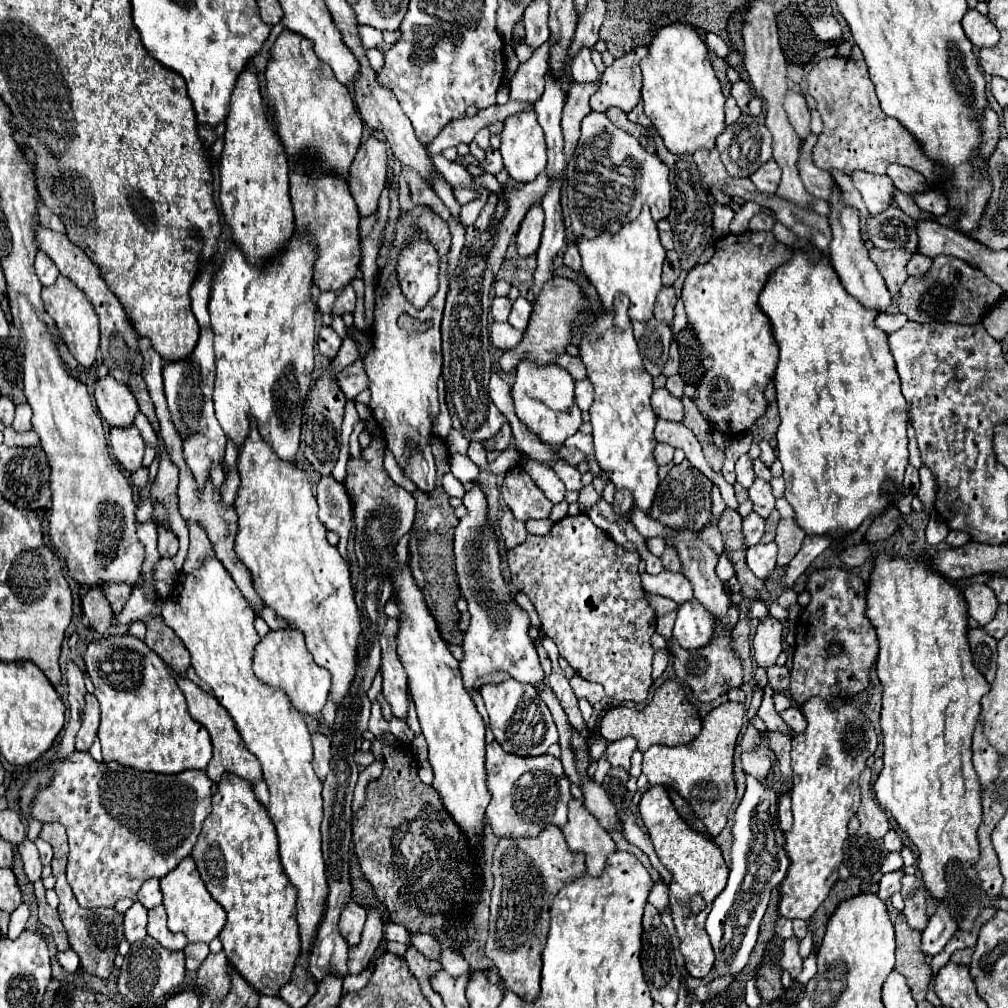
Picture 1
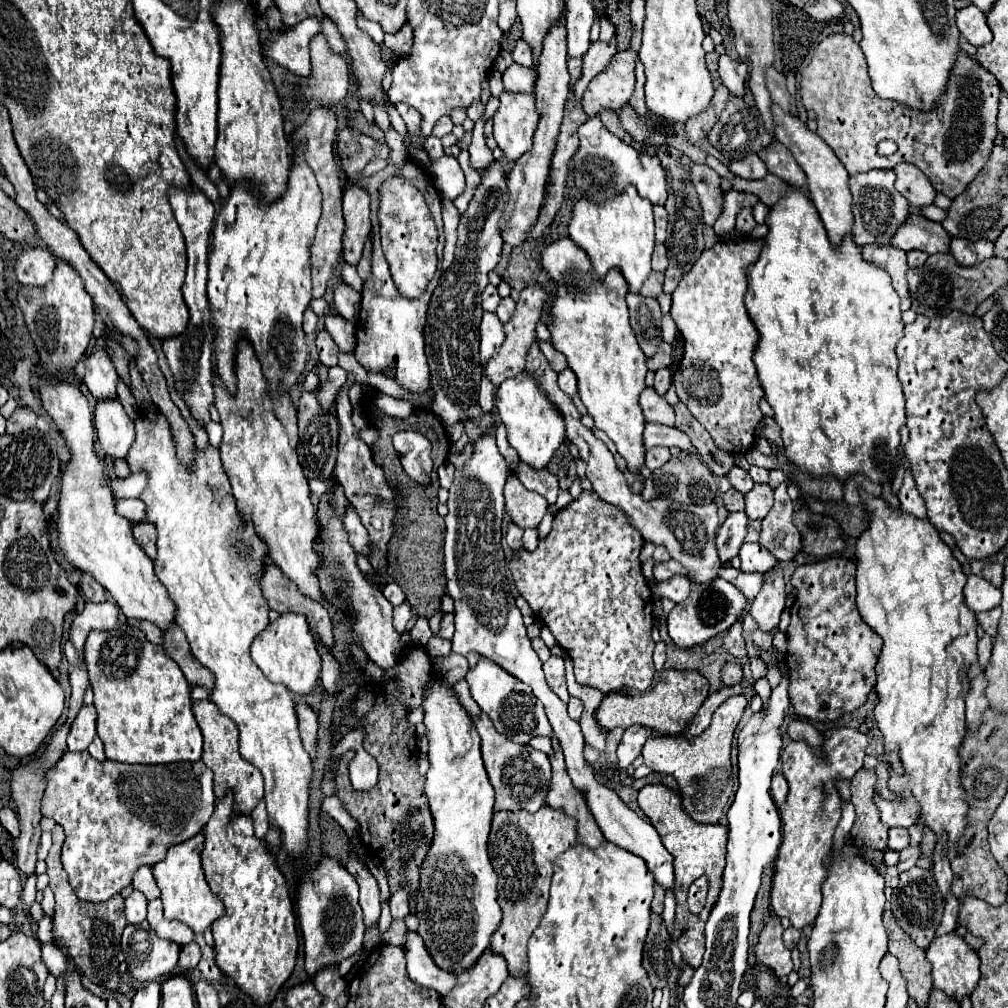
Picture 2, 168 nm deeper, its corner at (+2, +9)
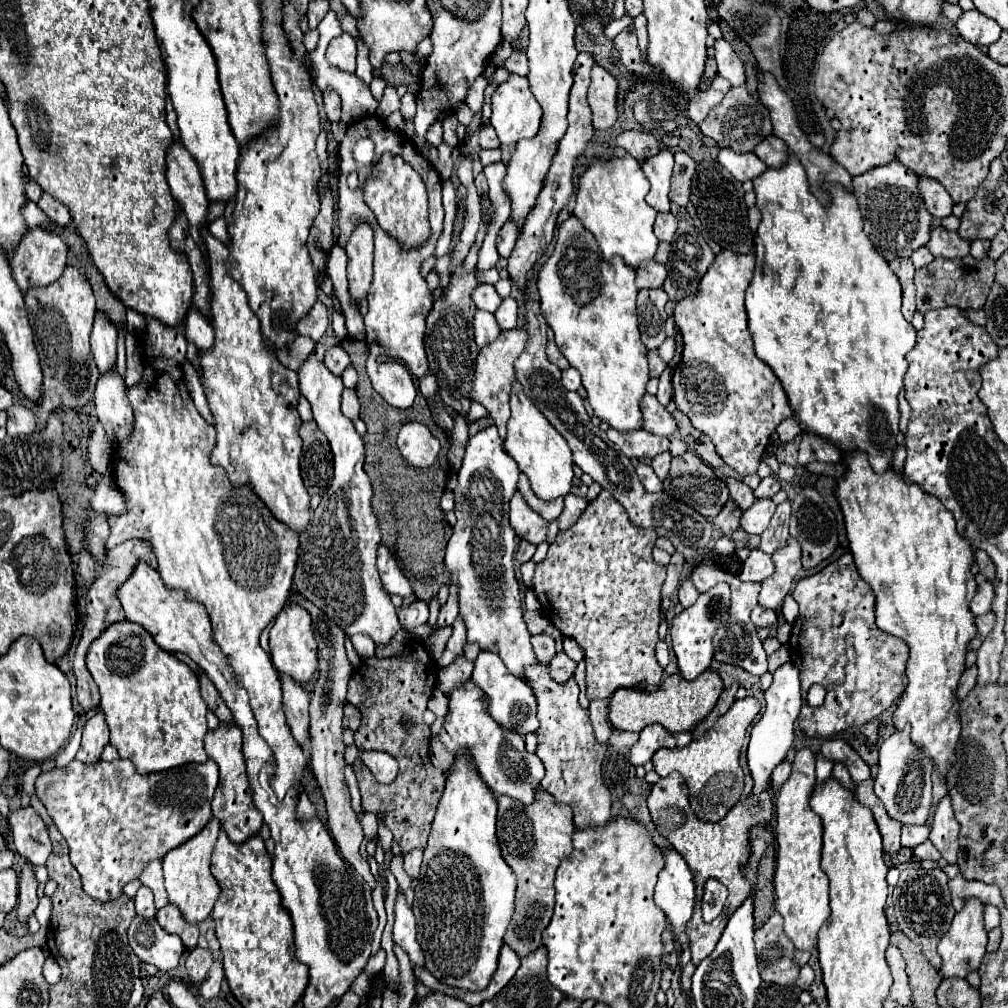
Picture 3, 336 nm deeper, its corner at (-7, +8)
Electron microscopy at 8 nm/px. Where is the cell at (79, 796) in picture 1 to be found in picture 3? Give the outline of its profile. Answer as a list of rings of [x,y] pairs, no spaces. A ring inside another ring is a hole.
[[[211,758],[205,764],[185,764],[147,776],[139,776],[131,760],[101,760],[95,764],[81,764],[79,760],[73,760],[65,768],[41,772],[35,780],[35,794],[47,808],[47,814],[51,816],[57,830],[63,834],[69,846],[71,862],[81,874],[83,890],[89,896],[107,902],[119,898],[123,886],[129,880],[139,878],[147,862],[163,858],[169,850],[187,842],[205,828],[205,824],[211,820],[211,798],[215,794],[217,780],[219,768]]]

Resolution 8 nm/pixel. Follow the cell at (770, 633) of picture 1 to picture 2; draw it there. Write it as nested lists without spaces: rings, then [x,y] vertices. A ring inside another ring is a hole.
[[[780,563],[770,569],[766,575],[766,583],[762,591],[756,595],[756,599],[750,605],[750,615],[754,617],[760,631],[770,633],[778,627],[780,613],[786,605],[786,591],[784,591],[784,579],[782,579],[782,567]]]

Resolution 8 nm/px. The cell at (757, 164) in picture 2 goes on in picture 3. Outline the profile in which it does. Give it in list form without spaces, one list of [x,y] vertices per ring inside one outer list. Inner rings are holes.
[[[721,148],[719,152],[719,162],[721,166],[725,166],[725,170],[731,172],[731,176],[739,182],[745,182],[745,180],[753,180],[757,176],[761,176],[767,166],[765,162],[761,162],[753,152],[749,154],[737,154],[733,152],[731,148]]]

